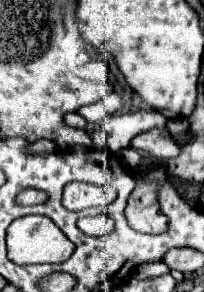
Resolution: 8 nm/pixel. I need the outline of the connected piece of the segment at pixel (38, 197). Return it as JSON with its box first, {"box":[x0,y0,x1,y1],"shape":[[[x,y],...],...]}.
{"box":[18,189,46,205],"shape":[[[26,189],[18,195],[18,201],[22,205],[34,205],[34,203],[42,203],[46,199],[46,195],[42,191],[36,191],[36,189]]]}

